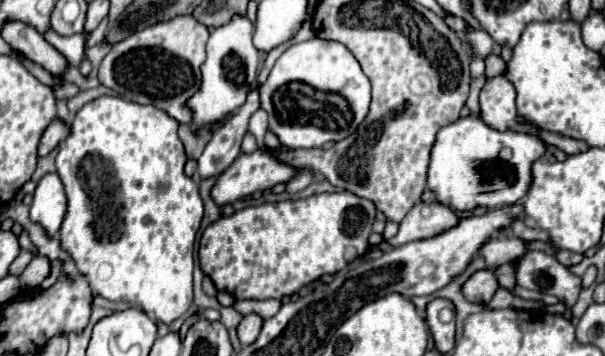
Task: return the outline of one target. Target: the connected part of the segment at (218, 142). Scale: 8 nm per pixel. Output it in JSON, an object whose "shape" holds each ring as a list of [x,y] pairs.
{"shape":[[[252,90],[244,106],[240,106],[240,110],[234,112],[232,118],[228,118],[220,128],[214,128],[210,142],[206,144],[202,156],[198,158],[198,176],[202,180],[222,174],[240,156],[242,152],[240,142],[246,134],[248,120],[252,112],[256,112],[258,108],[260,108],[258,90]]]}

